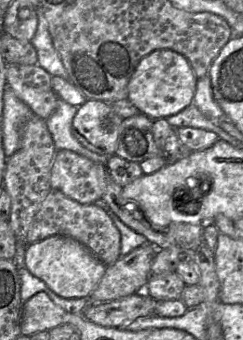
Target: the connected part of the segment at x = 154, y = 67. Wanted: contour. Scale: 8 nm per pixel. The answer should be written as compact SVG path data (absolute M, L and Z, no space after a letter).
M158 49L143 57L128 83L128 101L152 120L167 118L193 103L198 78L189 61L170 49Z

